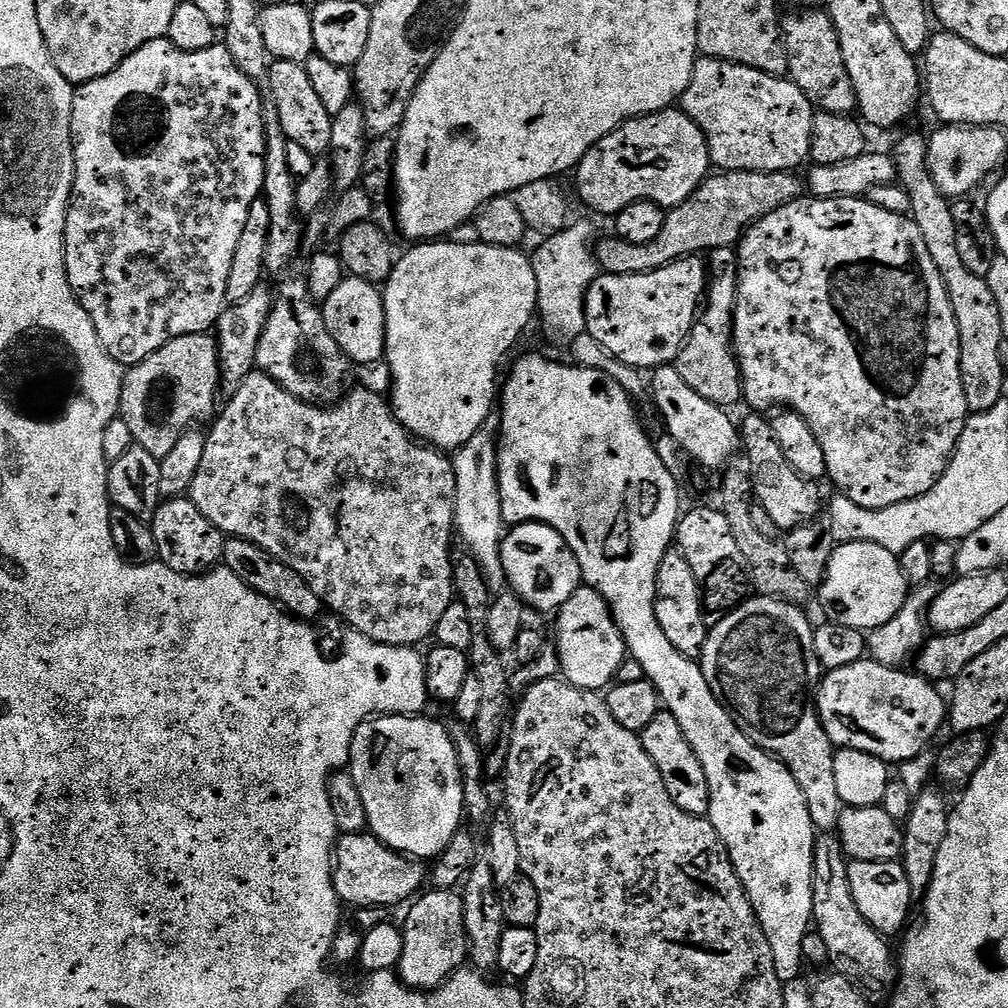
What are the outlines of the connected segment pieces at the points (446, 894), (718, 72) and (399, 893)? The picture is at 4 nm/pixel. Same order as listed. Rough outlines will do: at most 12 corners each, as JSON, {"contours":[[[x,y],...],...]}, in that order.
{"contours":[[[437,888],[402,923],[400,983],[431,990],[468,960],[464,898]],[[697,59],[682,111],[725,172],[792,172],[812,103],[790,78]],[[367,831],[334,845],[341,905],[391,909],[425,887],[421,861]]]}

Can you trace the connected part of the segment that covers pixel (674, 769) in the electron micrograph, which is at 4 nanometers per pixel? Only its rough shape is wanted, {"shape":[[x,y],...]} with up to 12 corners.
{"shape":[[678,718],[639,733],[674,806],[707,817],[710,790]]}

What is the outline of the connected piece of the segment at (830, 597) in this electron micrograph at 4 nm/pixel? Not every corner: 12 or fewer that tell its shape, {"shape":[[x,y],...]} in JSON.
{"shape":[[874,542],[831,549],[820,604],[865,634],[907,602],[900,557]]}

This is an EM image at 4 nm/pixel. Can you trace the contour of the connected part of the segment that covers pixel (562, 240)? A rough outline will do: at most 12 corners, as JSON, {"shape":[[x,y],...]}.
{"shape":[[569,223],[529,257],[538,318],[563,348],[587,331],[596,226]]}

